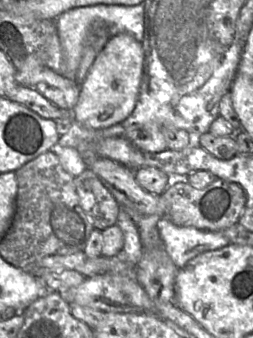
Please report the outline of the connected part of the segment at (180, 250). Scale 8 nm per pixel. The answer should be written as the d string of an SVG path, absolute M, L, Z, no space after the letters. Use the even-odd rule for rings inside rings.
M167 218L159 219L156 228L167 254L178 269L203 252L230 244L221 233L176 226Z

